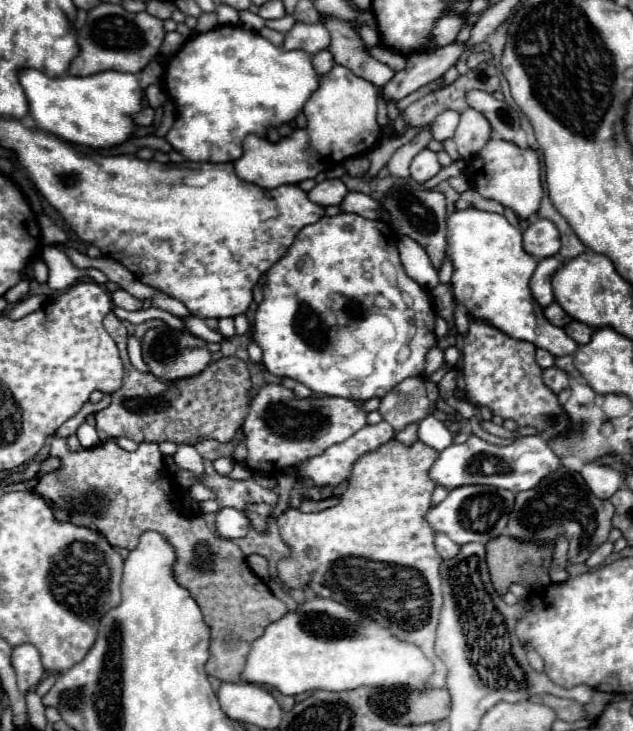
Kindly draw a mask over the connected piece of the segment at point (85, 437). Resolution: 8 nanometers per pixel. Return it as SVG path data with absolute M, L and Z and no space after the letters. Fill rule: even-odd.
M81 423L79 425L79 429L77 429L77 439L79 439L79 443L83 445L83 447L97 447L101 441L99 441L99 437L97 437L97 431L95 431L95 427L93 425L87 425L87 423Z

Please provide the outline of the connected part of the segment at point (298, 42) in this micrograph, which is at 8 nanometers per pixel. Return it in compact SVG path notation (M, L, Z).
M295 23L289 33L285 33L283 41L285 49L301 49L309 55L315 55L317 51L323 51L329 47L329 35L323 23L315 25L305 25L305 23Z

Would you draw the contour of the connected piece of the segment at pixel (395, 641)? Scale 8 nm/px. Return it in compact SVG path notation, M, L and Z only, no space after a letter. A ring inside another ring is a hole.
M311 597L293 613L285 613L279 621L271 623L263 637L259 637L249 651L247 665L243 671L245 681L265 683L283 695L299 695L305 691L347 691L361 685L367 687L399 687L407 685L415 691L429 689L429 679L433 675L433 663L423 655L421 647L415 643L403 641L391 633L391 629L379 625L371 617L337 603L327 597Z

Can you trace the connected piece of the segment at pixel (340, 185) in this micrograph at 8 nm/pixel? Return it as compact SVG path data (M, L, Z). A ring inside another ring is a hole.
M325 179L321 183L317 183L309 193L307 197L321 205L321 207L327 207L327 205L339 205L343 201L343 197L347 195L347 187L341 179Z

